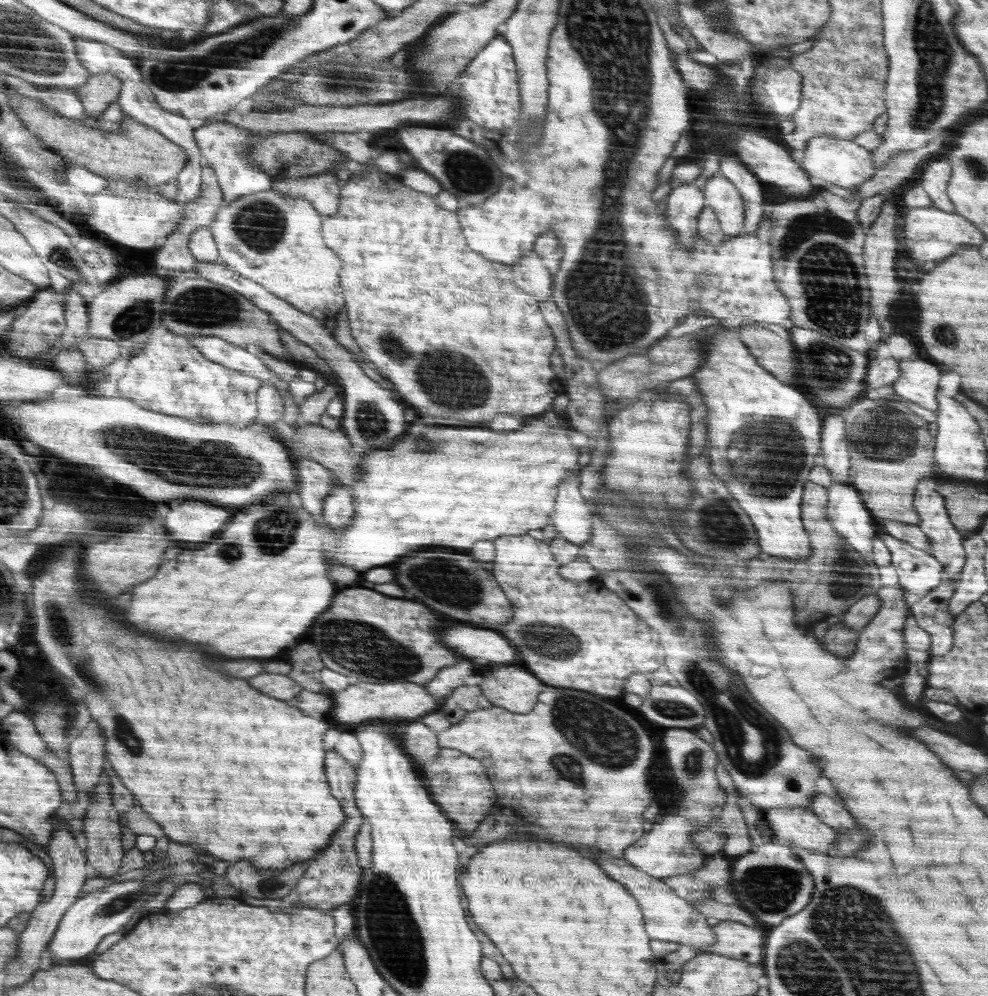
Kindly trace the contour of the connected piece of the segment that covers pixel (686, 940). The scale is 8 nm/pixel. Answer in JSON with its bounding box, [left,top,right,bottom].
[596,851,717,951]

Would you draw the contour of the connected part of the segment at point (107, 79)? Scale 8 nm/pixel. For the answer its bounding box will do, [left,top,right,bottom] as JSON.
[75,73,120,118]

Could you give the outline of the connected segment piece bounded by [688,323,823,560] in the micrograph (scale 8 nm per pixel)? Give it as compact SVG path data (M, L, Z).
M720 323L717 325L719 330L702 340L705 362L688 376L695 379L699 390L697 393L704 397L707 406L712 472L718 478L724 478L731 495L740 502L739 505L756 524L760 546L766 554L804 560L806 556L812 556L813 544L803 526L802 498L808 482L808 472L814 469L812 460L821 452L822 416L818 416L812 402L806 404L806 398L798 392L798 388L784 384L771 371L761 366L736 332Z

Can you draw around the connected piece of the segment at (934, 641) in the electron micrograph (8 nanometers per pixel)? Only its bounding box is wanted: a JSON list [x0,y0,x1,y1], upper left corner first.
[912,580,958,657]

